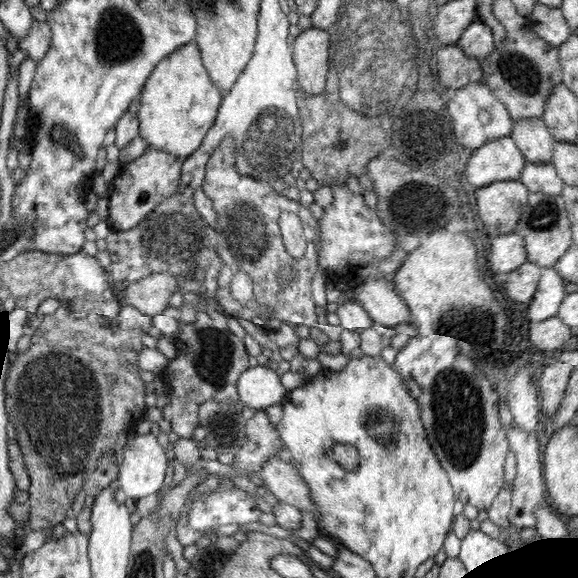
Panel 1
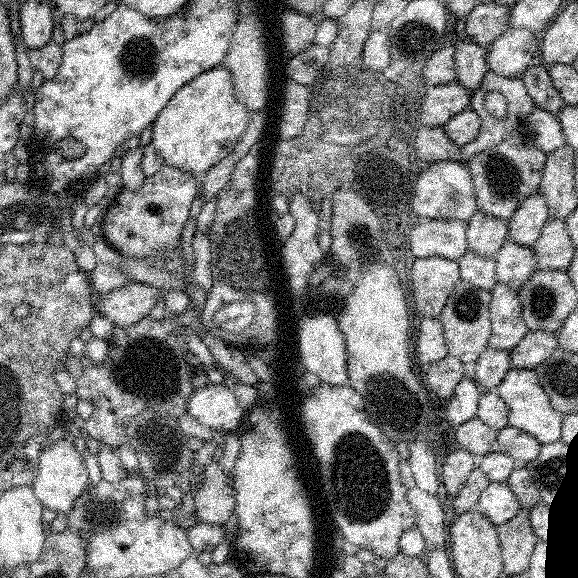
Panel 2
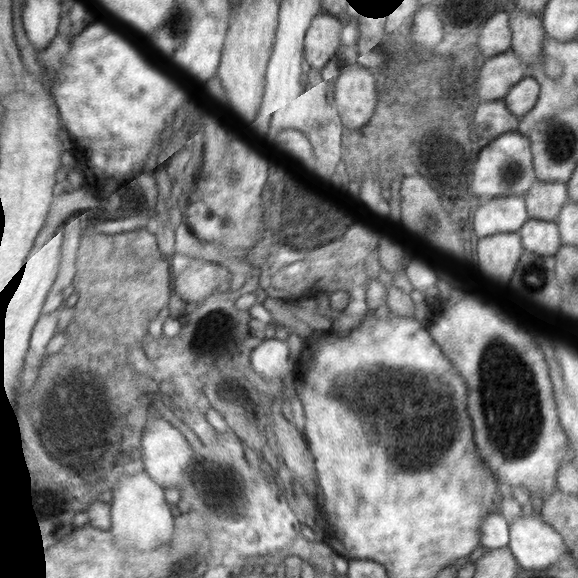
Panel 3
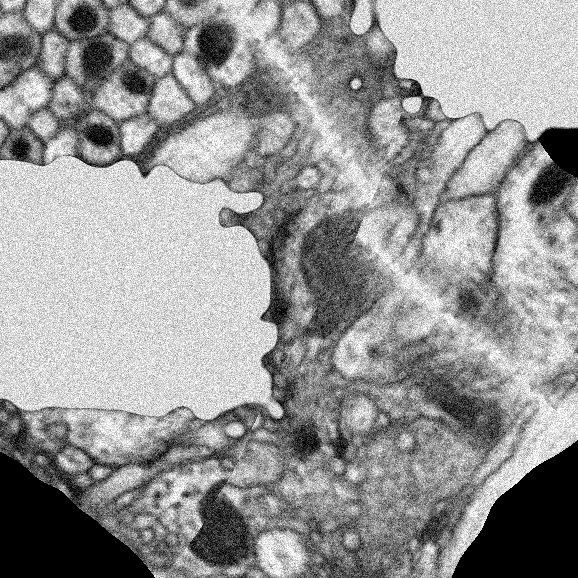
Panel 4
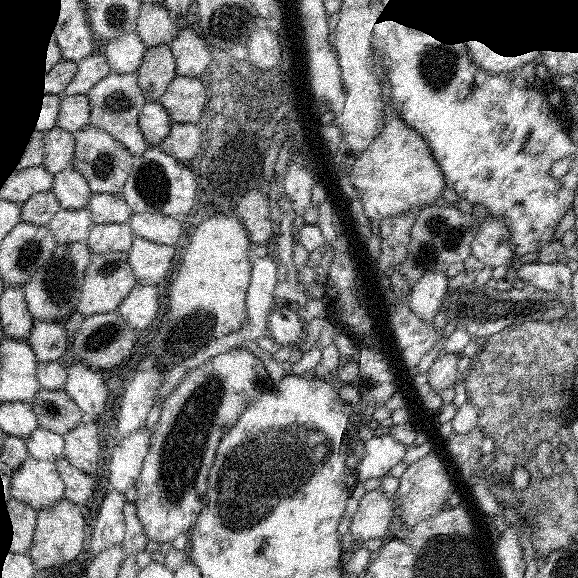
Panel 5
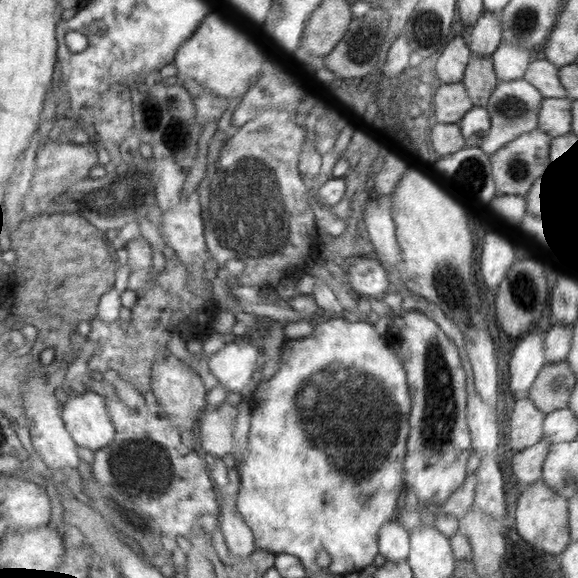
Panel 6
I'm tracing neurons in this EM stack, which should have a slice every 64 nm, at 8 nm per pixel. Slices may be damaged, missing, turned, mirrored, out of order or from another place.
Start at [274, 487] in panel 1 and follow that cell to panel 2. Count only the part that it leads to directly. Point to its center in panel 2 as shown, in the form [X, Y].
[214, 502]

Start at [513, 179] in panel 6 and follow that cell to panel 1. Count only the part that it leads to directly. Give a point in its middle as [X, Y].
[522, 71]

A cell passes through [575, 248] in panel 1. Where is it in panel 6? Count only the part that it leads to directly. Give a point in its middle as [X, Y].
[569, 300]

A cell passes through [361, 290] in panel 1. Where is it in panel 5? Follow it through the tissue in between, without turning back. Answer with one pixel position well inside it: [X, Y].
[259, 299]

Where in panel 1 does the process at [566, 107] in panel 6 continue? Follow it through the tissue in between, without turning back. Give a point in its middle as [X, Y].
[548, 21]

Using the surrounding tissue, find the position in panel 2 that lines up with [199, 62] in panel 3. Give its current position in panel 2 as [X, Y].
[207, 47]

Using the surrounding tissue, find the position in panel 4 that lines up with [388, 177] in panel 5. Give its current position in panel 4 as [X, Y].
[459, 232]

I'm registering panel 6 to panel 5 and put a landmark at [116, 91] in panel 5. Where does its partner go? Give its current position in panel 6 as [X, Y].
[515, 95]

